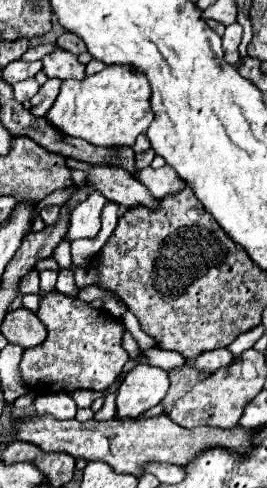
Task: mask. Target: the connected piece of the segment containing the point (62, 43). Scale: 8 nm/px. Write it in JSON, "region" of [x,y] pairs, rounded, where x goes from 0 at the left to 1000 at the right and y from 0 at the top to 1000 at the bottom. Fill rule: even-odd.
{"region":[[[240,66],[225,78],[217,78],[217,94],[225,98],[240,98],[240,102],[255,102],[255,107],[270,107],[270,111],[307,111],[307,107],[322,107],[322,94],[315,94],[315,86],[285,74],[285,70],[270,70],[270,66]]]}

